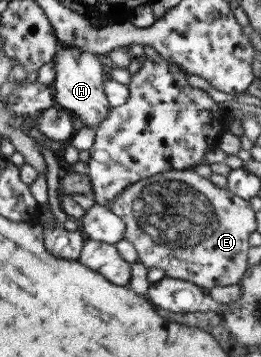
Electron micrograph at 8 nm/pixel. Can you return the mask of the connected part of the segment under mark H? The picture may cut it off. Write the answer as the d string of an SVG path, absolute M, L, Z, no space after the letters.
M58 44L52 61L55 63L55 85L53 85L55 95L53 95L53 99L56 106L73 113L75 119L79 121L79 127L99 128L99 123L103 122L103 118L111 110L103 91L105 71L103 71L104 64L101 63L99 54L75 46Z

